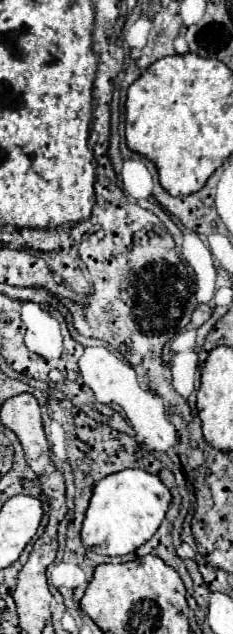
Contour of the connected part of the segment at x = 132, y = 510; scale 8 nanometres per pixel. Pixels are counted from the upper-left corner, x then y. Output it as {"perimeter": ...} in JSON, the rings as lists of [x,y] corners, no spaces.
{"perimeter":[[[121,470],[101,478],[89,500],[81,526],[81,542],[103,556],[123,556],[143,546],[159,528],[171,504],[167,486],[145,470]]]}

